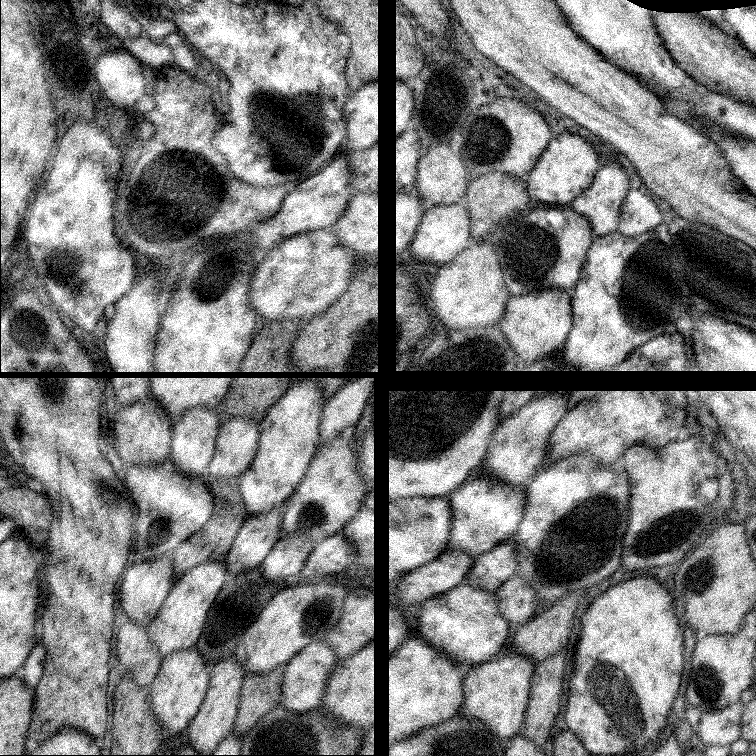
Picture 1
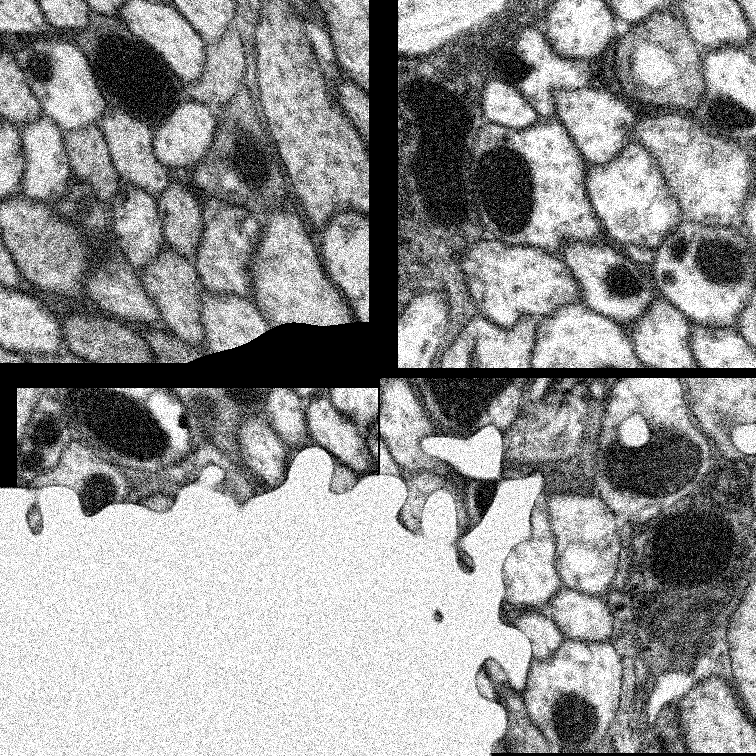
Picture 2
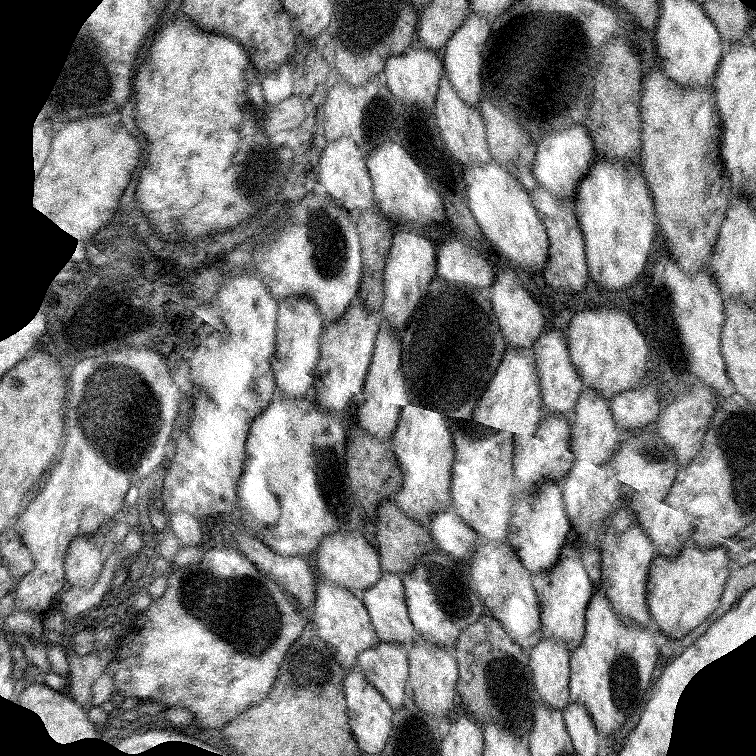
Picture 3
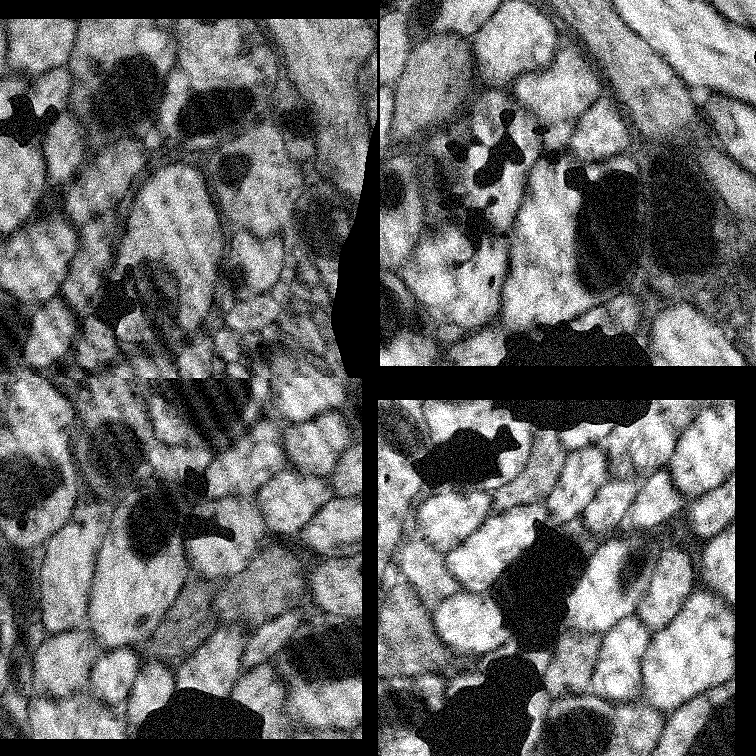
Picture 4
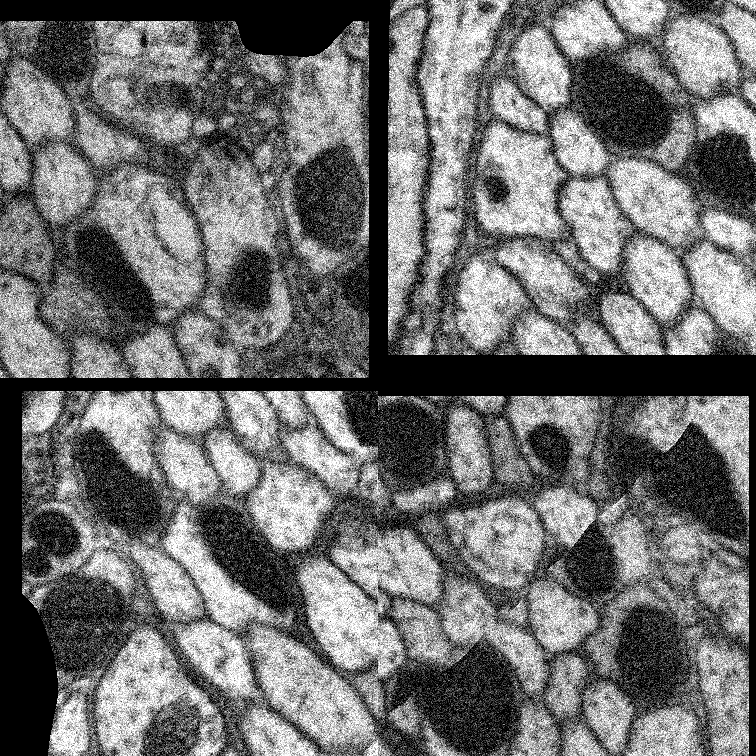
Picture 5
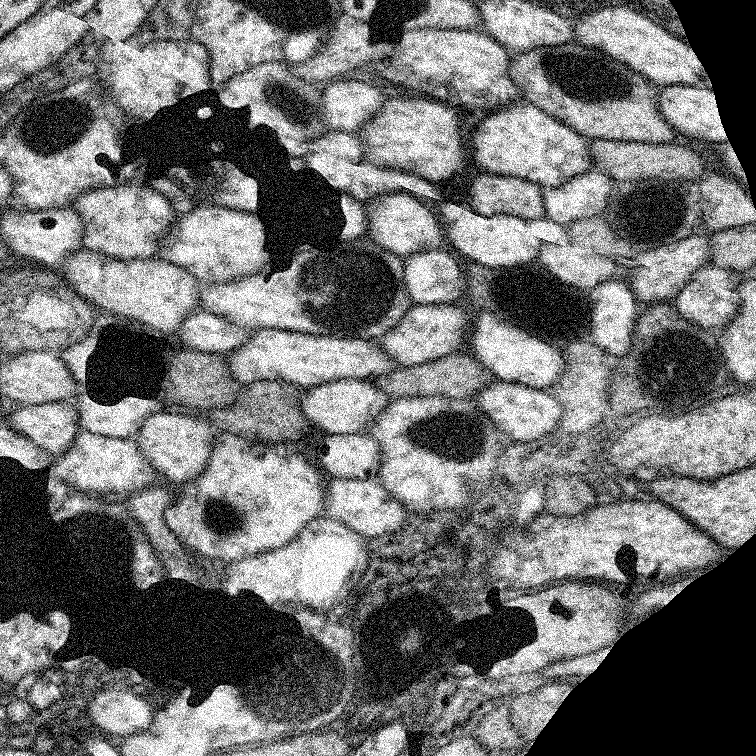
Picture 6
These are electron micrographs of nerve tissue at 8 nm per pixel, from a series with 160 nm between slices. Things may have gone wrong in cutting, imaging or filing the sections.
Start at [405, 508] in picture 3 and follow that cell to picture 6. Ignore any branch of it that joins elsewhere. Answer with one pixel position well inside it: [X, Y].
[306, 360]

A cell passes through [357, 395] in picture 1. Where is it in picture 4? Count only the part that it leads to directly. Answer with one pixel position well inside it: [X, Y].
[270, 636]

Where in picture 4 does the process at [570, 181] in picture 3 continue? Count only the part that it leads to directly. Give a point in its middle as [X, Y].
[616, 678]

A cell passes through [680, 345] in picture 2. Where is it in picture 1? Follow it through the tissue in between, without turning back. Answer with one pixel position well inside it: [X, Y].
[484, 513]

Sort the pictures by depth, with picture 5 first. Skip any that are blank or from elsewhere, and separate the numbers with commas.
5, 3, 6, 2, 4, 1

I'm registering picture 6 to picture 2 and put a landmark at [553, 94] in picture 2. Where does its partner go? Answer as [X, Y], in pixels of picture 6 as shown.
[12, 227]

